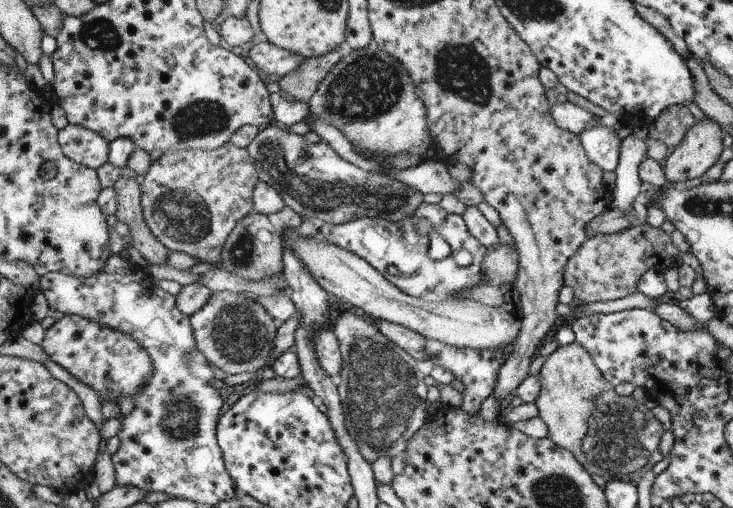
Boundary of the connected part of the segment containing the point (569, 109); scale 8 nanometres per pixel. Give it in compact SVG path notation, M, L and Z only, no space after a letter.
M571 102L564 104L557 103L551 106L550 114L554 118L554 122L562 129L569 130L570 133L580 135L584 129L594 126L594 124L602 124L601 117L592 114L588 110Z

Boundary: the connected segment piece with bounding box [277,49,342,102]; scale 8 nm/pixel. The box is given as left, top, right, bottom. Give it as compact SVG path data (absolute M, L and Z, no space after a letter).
M339 49L318 58L305 58L300 66L280 77L278 87L300 102L308 102L328 71L342 58Z

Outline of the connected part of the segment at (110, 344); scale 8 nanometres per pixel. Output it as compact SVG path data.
M78 314L64 315L47 328L40 346L51 361L94 389L101 402L109 399L116 403L121 395L134 396L153 372L149 355L130 334L96 324Z

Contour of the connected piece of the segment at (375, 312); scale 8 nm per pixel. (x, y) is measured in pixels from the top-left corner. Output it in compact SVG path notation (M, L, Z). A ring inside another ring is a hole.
M286 227L282 231L281 242L286 244L286 248L290 248L300 264L307 266L310 276L330 295L339 298L339 301L350 303L353 308L363 313L365 316L371 317L373 320L388 320L388 322L400 324L413 330L426 340L436 340L442 343L450 344L458 348L474 348L476 350L502 350L507 353L510 346L515 343L519 333L521 332L521 320L519 314L506 312L502 308L492 308L474 300L456 298L450 301L428 301L423 298L408 296L399 288L396 288L391 282L388 282L378 270L368 264L366 260L357 256L353 252L340 248L336 244L332 244L319 235L313 238L306 238L299 234L297 228Z

